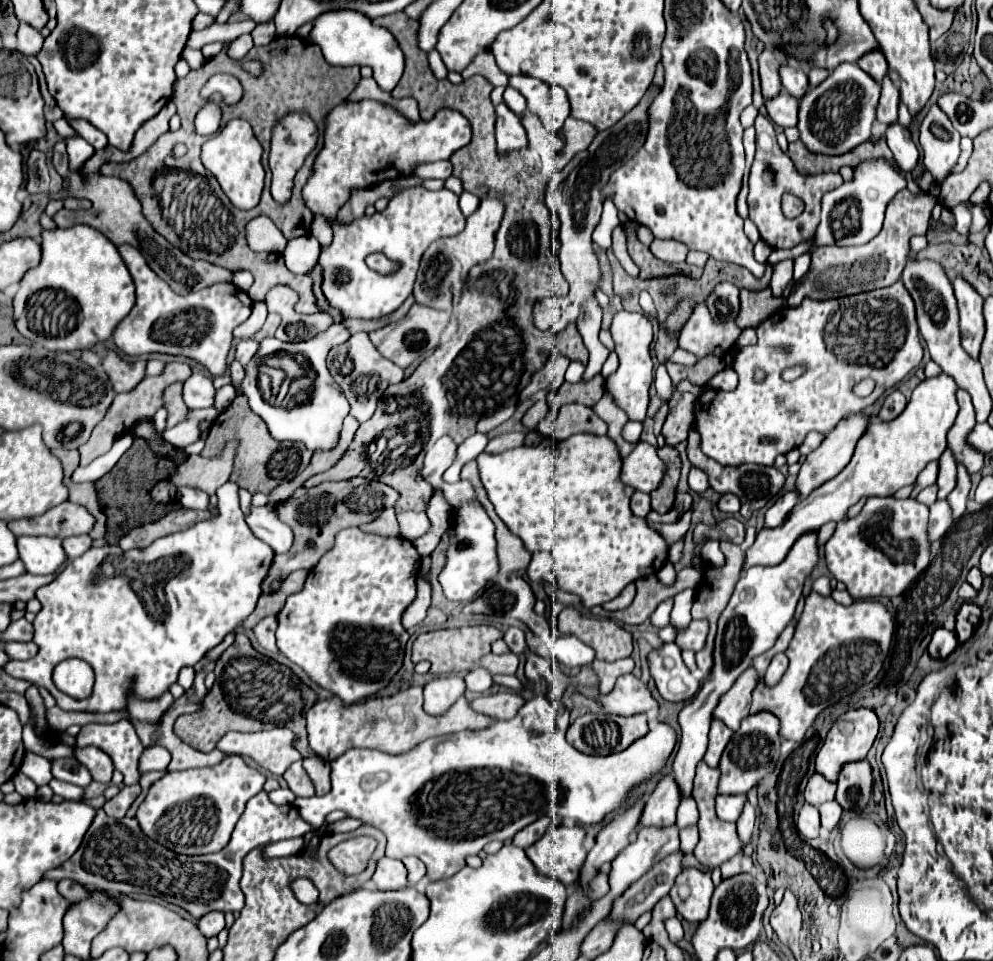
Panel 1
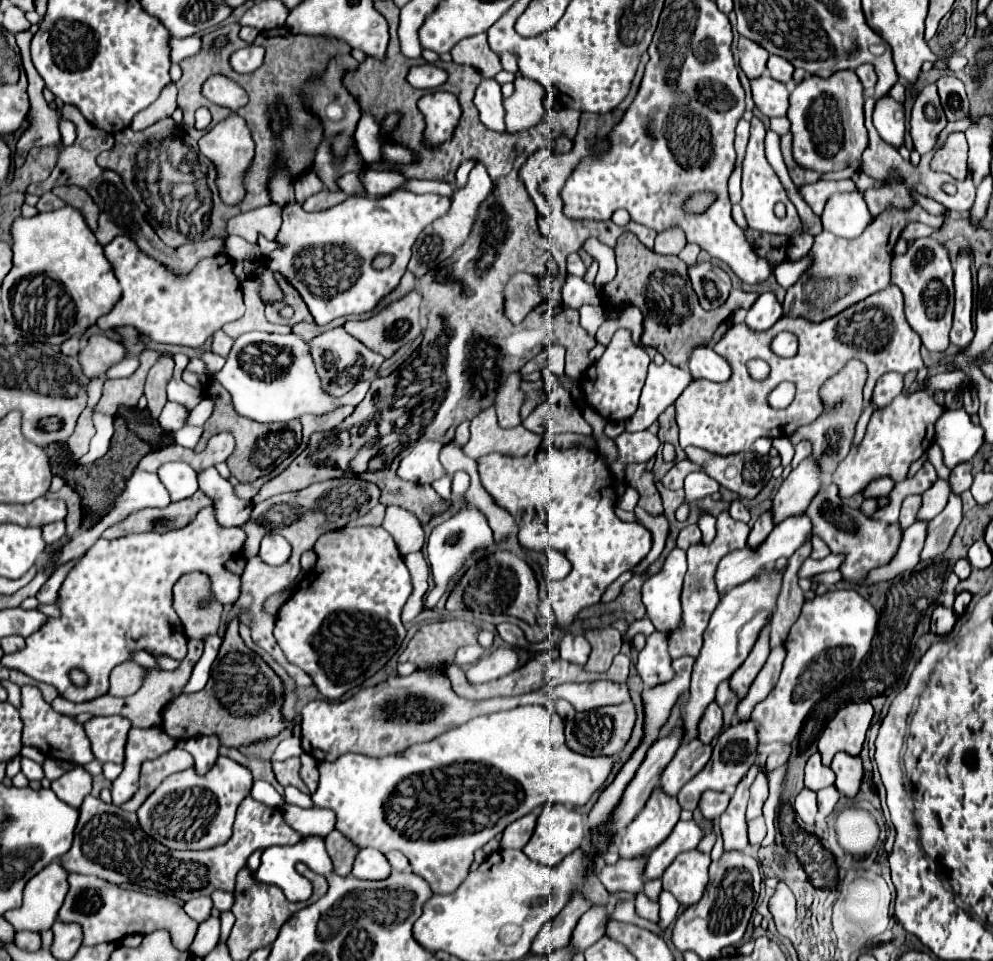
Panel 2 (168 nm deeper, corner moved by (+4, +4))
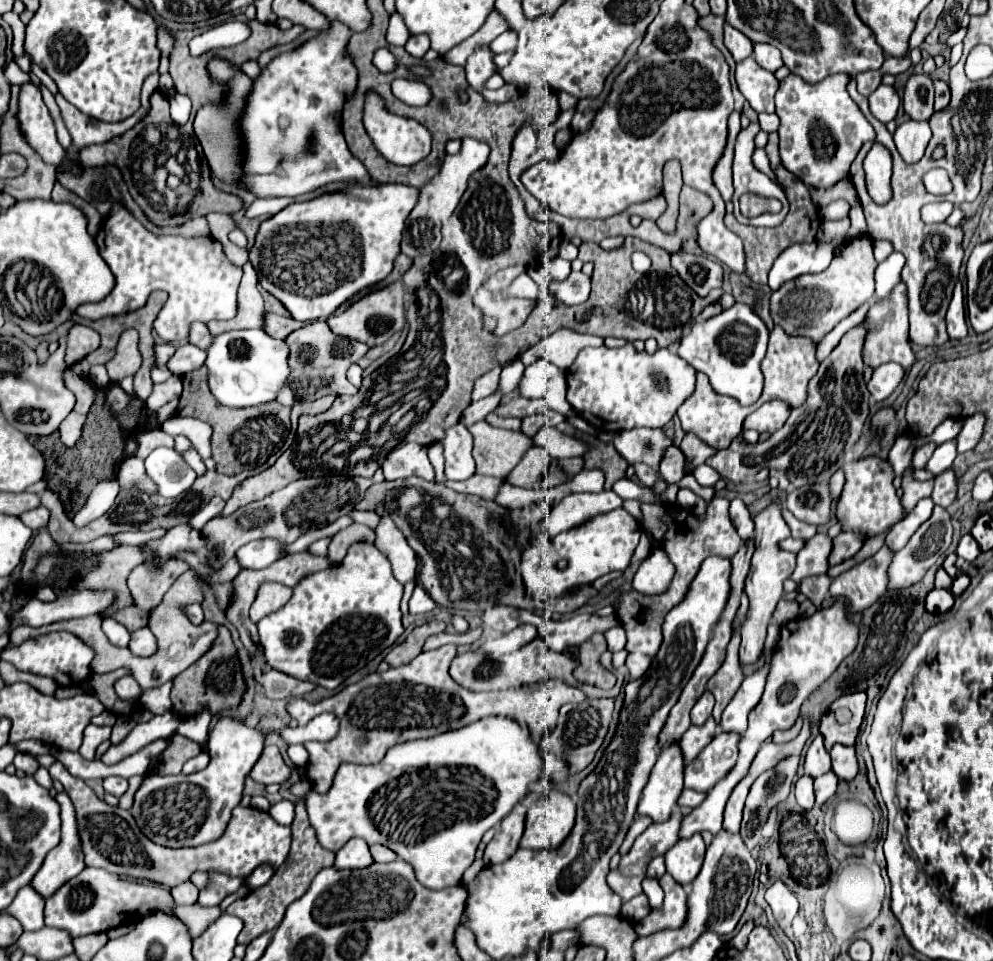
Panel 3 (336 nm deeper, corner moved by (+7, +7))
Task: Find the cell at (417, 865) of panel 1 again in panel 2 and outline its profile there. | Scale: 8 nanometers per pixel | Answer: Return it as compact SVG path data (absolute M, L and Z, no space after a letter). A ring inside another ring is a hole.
M389 851L385 857L387 857L389 865L393 867L393 871L403 871L403 869L407 869L407 867L409 867L409 861L407 861L407 859L405 859L405 855L403 855L403 853L399 853L399 851Z

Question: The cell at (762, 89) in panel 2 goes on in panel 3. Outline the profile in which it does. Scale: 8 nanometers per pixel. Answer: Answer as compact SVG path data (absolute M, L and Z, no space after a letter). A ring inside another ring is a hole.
M746 58L736 64L736 82L744 98L756 112L774 112L774 94L780 86L778 78L754 64L754 58Z

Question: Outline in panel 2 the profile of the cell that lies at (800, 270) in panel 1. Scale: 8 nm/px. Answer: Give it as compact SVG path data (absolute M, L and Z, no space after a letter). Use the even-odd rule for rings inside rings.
M801 233L801 235L797 235L797 237L791 239L791 243L789 243L789 255L787 257L791 261L797 261L799 257L803 257L803 255L807 255L811 251L811 245L813 245L813 235Z

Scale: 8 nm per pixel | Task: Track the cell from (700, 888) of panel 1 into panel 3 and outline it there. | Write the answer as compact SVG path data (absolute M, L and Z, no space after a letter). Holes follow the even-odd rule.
M694 834L688 840L678 840L666 852L666 872L678 880L678 884L688 886L698 876L704 860L704 840L700 834Z

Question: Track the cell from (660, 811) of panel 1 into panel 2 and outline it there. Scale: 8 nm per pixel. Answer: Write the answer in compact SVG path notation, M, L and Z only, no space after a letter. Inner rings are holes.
M699 739L685 741L661 775L663 791L669 795L677 795L679 789L705 767L709 757L711 745L705 745Z

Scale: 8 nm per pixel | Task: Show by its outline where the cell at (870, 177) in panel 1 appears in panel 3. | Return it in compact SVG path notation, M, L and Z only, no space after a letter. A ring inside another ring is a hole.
M834 200L820 210L820 216L822 220L842 220L848 216L848 212L850 212L850 204L846 200Z

